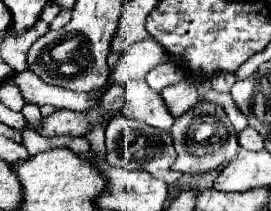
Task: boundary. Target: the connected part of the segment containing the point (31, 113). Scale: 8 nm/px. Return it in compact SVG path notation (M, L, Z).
M24 106L22 114L24 114L24 118L28 120L28 124L32 124L32 130L38 132L38 128L42 126L42 124L40 124L40 110L38 110L36 106Z

